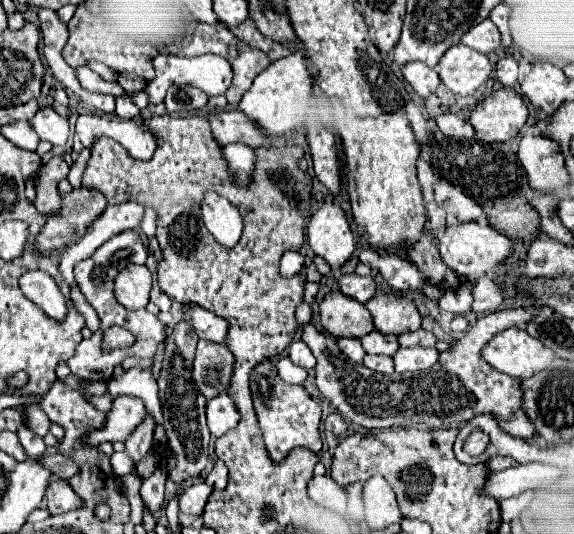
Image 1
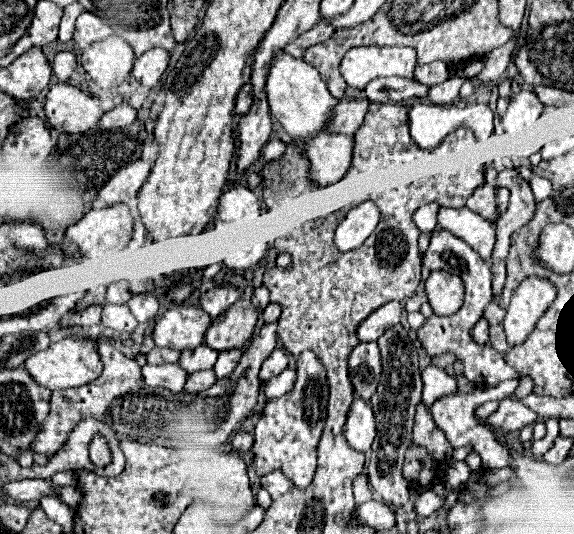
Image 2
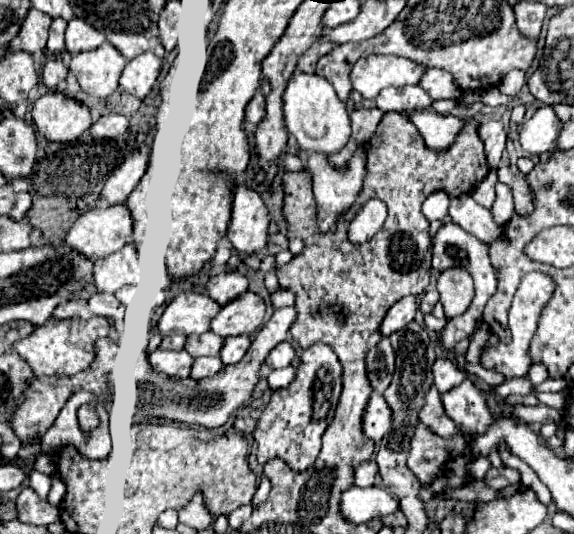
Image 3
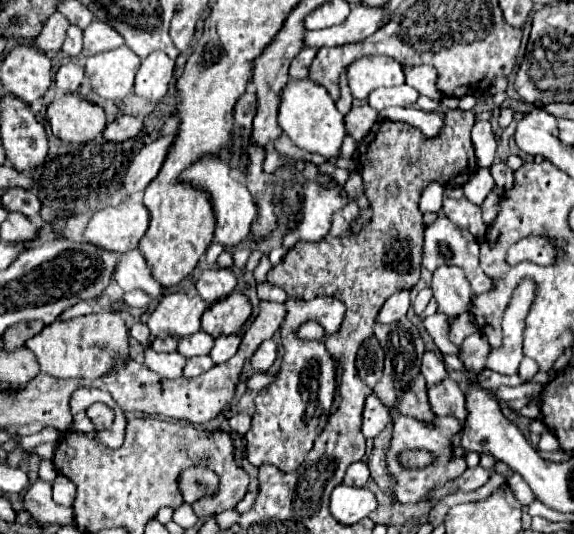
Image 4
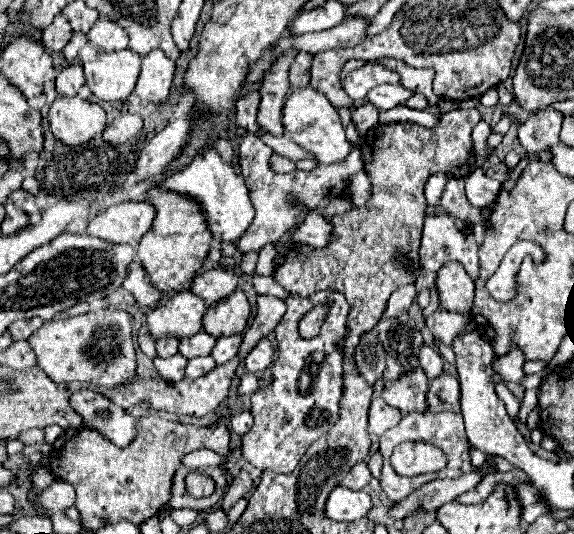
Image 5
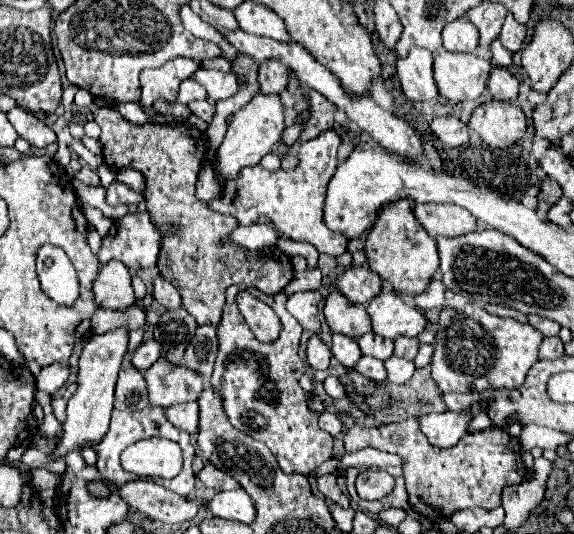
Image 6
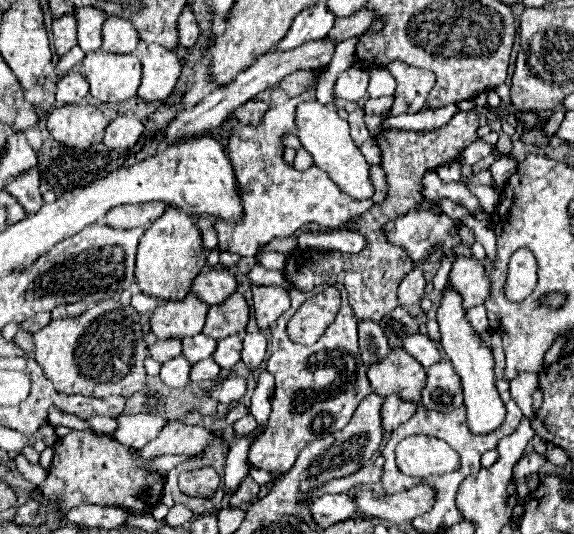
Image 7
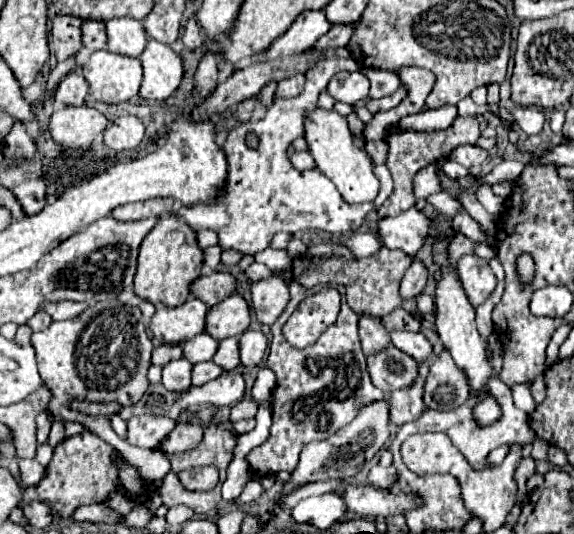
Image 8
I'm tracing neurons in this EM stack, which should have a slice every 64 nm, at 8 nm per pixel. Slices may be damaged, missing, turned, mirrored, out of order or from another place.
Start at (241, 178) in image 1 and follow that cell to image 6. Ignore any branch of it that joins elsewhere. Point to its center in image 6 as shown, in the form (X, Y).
(258, 237)

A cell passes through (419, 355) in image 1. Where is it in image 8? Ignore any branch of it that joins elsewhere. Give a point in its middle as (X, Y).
(177, 376)

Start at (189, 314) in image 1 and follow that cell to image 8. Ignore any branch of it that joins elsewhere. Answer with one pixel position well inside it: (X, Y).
(413, 282)

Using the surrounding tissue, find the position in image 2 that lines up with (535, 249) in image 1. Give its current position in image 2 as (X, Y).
(35, 240)

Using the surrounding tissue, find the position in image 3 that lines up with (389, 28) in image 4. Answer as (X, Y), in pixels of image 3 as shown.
(398, 29)

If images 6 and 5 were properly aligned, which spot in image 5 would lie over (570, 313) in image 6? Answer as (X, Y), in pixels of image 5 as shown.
(3, 313)

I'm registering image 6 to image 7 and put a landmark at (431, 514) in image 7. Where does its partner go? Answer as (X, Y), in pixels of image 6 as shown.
(142, 514)

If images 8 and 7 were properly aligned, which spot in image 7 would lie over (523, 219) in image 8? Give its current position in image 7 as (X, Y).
(523, 219)

